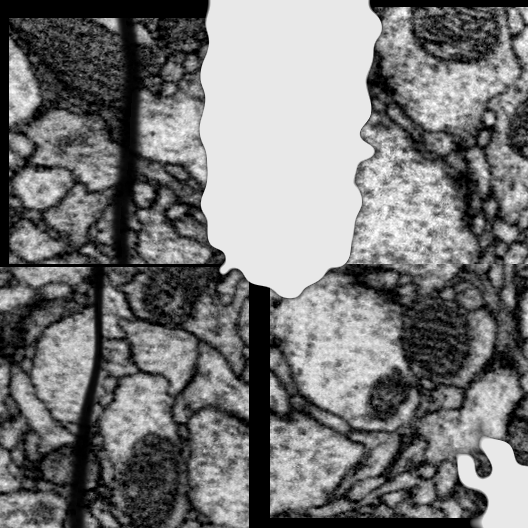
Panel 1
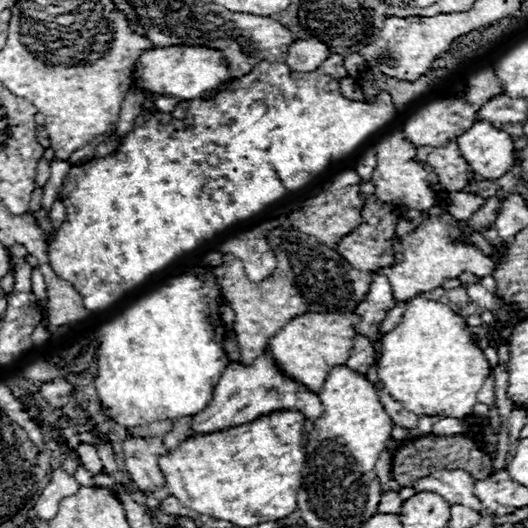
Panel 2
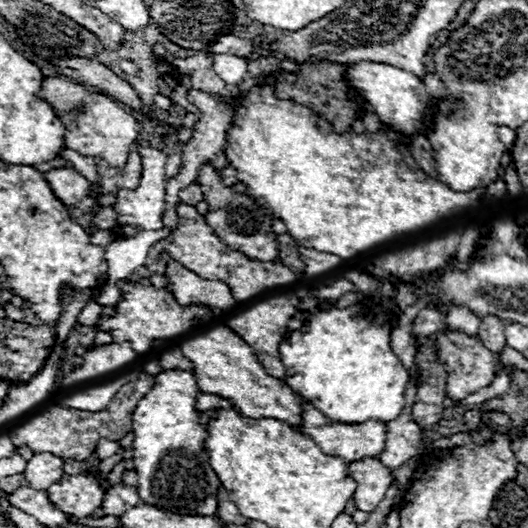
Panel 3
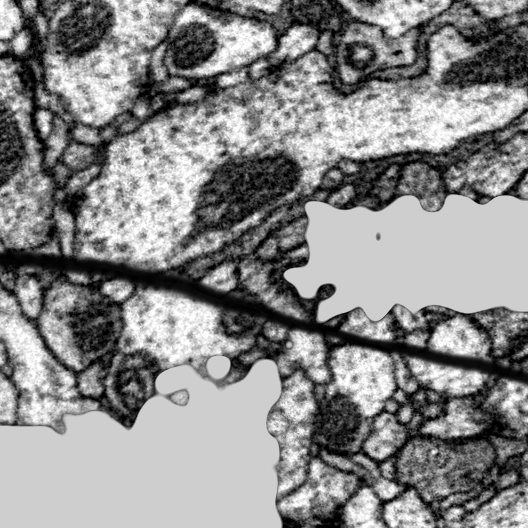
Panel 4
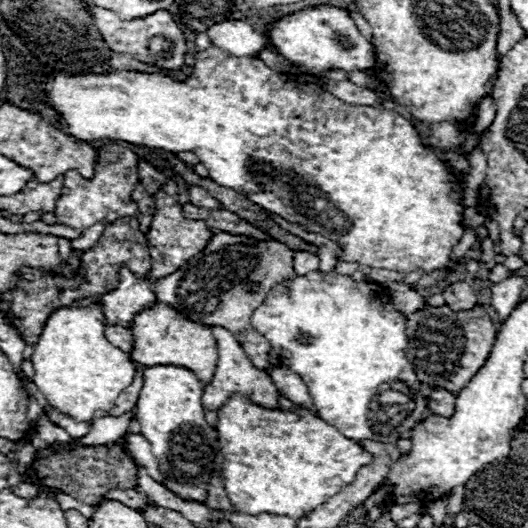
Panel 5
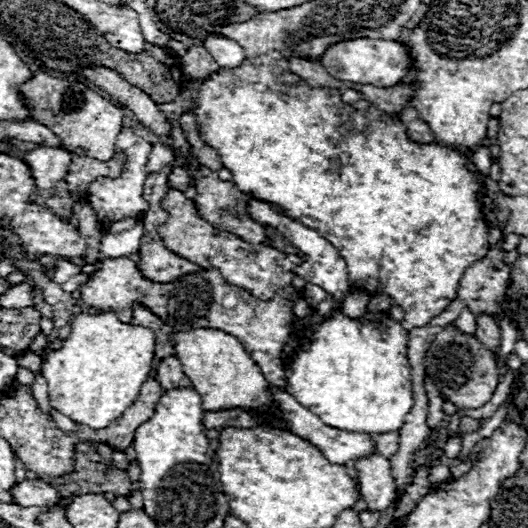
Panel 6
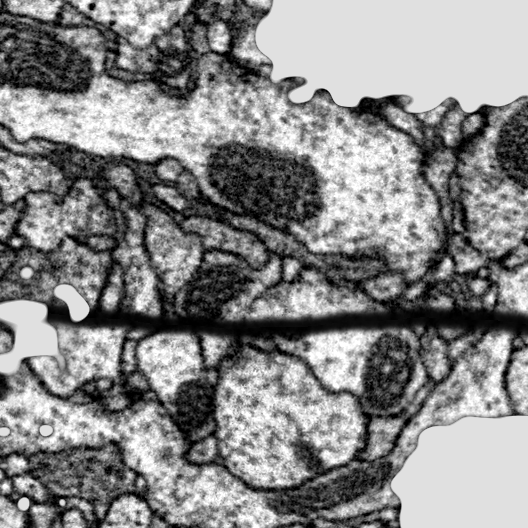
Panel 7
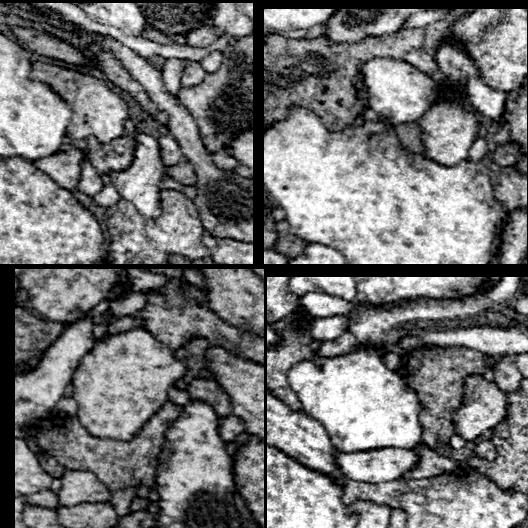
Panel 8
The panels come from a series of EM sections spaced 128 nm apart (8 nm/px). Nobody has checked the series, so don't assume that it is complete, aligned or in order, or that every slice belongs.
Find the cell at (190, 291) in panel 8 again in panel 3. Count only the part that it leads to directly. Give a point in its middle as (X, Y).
(261, 313)

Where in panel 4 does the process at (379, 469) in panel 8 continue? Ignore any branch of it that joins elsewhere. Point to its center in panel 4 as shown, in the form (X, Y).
(305, 349)

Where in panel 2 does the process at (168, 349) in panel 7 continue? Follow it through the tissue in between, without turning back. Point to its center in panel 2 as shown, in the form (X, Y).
(339, 490)

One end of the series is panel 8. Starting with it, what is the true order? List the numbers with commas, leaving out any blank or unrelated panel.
8, 3, 6, 2, 1, 5, 4, 7

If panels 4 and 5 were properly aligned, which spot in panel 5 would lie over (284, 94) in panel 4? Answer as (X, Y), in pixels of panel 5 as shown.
(241, 86)

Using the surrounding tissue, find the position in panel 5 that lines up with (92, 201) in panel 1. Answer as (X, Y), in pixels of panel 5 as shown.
(59, 183)

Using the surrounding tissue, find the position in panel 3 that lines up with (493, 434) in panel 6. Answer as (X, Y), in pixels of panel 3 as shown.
(487, 417)

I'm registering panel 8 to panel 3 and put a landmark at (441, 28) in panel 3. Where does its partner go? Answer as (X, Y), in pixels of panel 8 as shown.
(430, 14)

